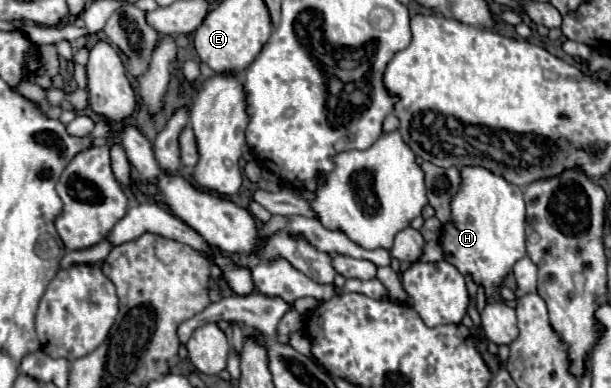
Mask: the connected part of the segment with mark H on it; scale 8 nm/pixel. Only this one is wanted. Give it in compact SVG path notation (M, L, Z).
M462 167L460 187L450 201L450 221L442 227L444 259L462 275L472 275L474 283L484 287L486 305L480 313L486 337L496 345L510 345L518 337L516 311L500 295L500 287L514 263L526 255L524 245L524 197L522 189L484 167Z

